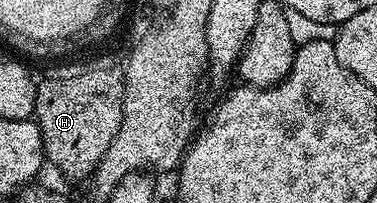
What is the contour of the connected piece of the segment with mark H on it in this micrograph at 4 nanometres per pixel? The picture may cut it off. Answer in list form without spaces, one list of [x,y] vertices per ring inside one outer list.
[[[96,53],[93,59],[84,59],[81,63],[64,61],[52,71],[52,75],[42,78],[36,84],[35,122],[40,125],[44,141],[44,158],[52,163],[68,179],[84,179],[95,175],[96,166],[102,161],[106,149],[110,149],[110,141],[118,137],[118,129],[122,125],[124,112],[124,68],[121,60],[112,55]]]

